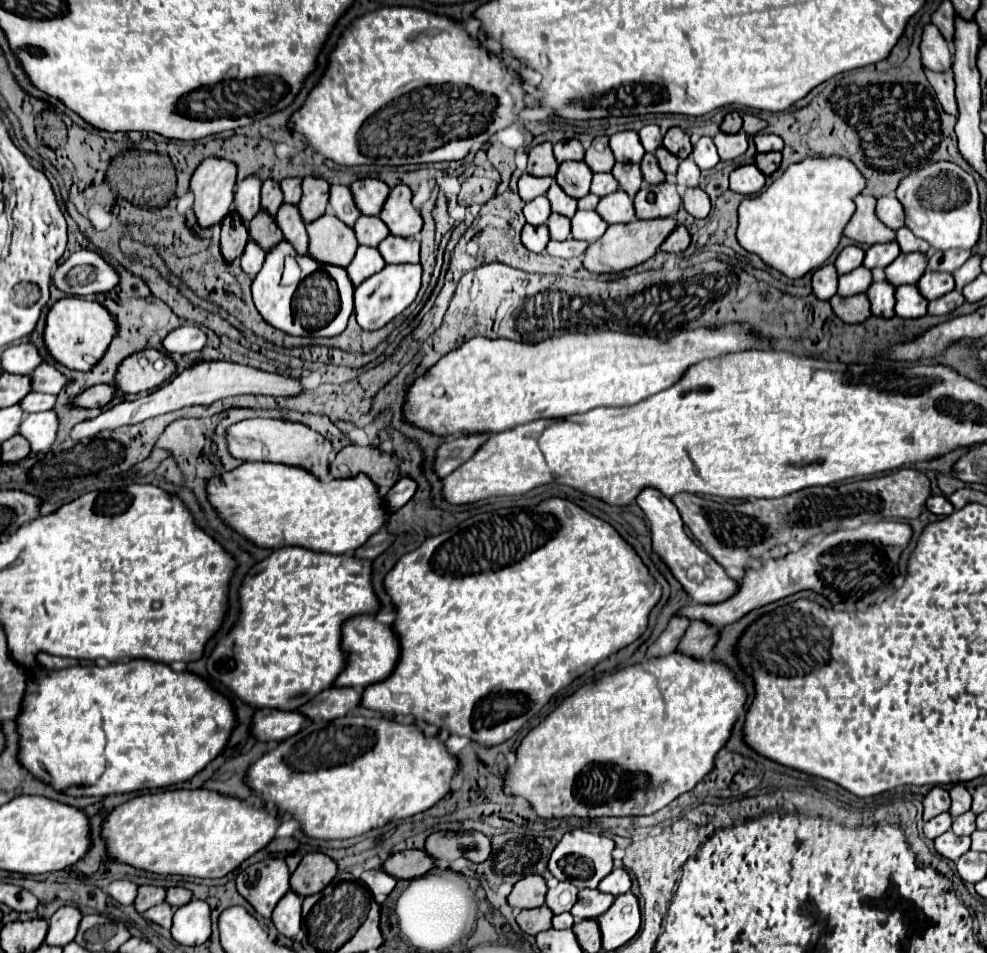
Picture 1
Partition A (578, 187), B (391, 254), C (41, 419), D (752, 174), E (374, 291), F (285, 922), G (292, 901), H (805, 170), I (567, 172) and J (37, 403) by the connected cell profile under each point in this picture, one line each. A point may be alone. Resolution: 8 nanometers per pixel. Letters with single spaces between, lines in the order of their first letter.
A I
B
C
D
E
F G
H
J

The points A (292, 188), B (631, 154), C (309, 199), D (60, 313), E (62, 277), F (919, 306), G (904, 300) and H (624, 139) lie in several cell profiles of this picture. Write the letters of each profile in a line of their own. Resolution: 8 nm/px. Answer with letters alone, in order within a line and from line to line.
A
B H
C
D
E
F G

